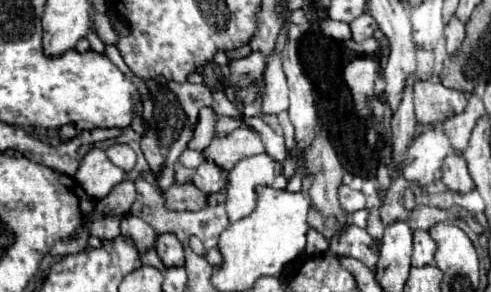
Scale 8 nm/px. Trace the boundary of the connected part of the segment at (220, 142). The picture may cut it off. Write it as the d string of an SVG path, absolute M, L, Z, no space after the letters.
M240 126L228 136L214 136L210 146L202 154L208 162L214 162L216 166L220 166L222 170L228 172L240 158L248 156L248 154L244 154L244 150L252 152L252 146L248 144L248 140L256 140L256 144L258 144L256 150L260 150L258 134L248 126Z

